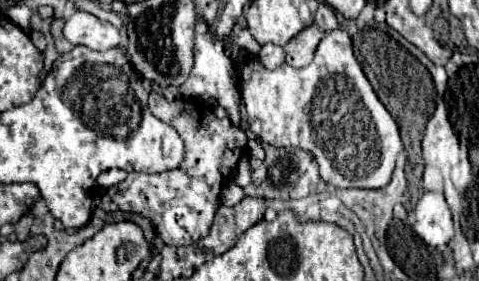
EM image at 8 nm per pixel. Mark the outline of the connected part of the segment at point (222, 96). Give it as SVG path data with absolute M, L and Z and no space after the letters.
M199 19L195 25L195 65L189 73L189 79L179 87L179 93L181 97L199 99L199 101L205 101L205 97L213 97L221 107L227 109L227 115L235 125L241 123L241 115L239 115L241 93L237 87L237 75L233 71L233 63L225 55L225 45L217 43L215 35L209 31L209 25L203 19Z

